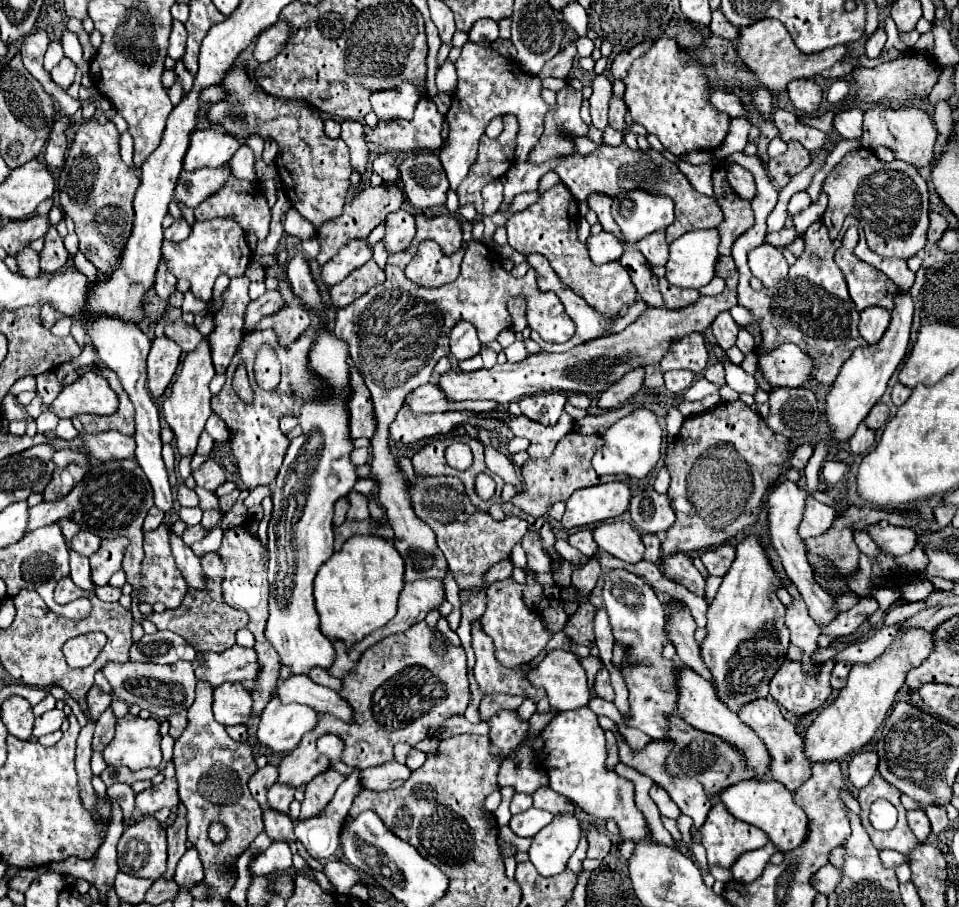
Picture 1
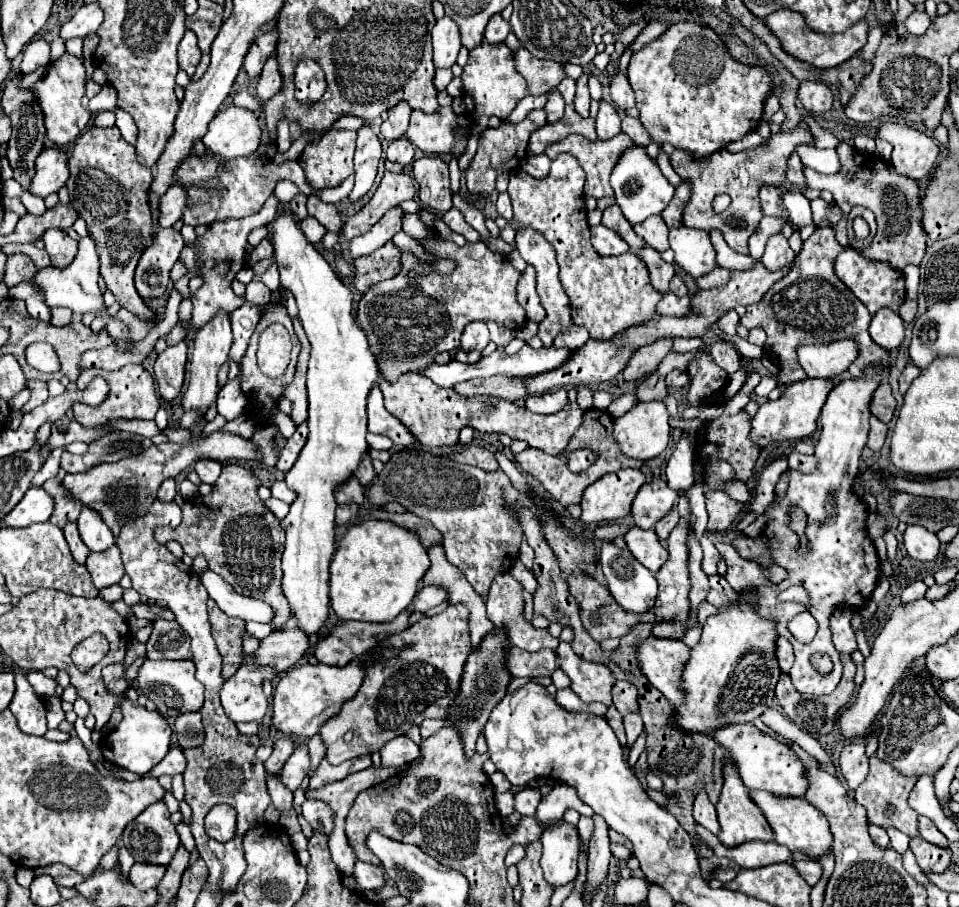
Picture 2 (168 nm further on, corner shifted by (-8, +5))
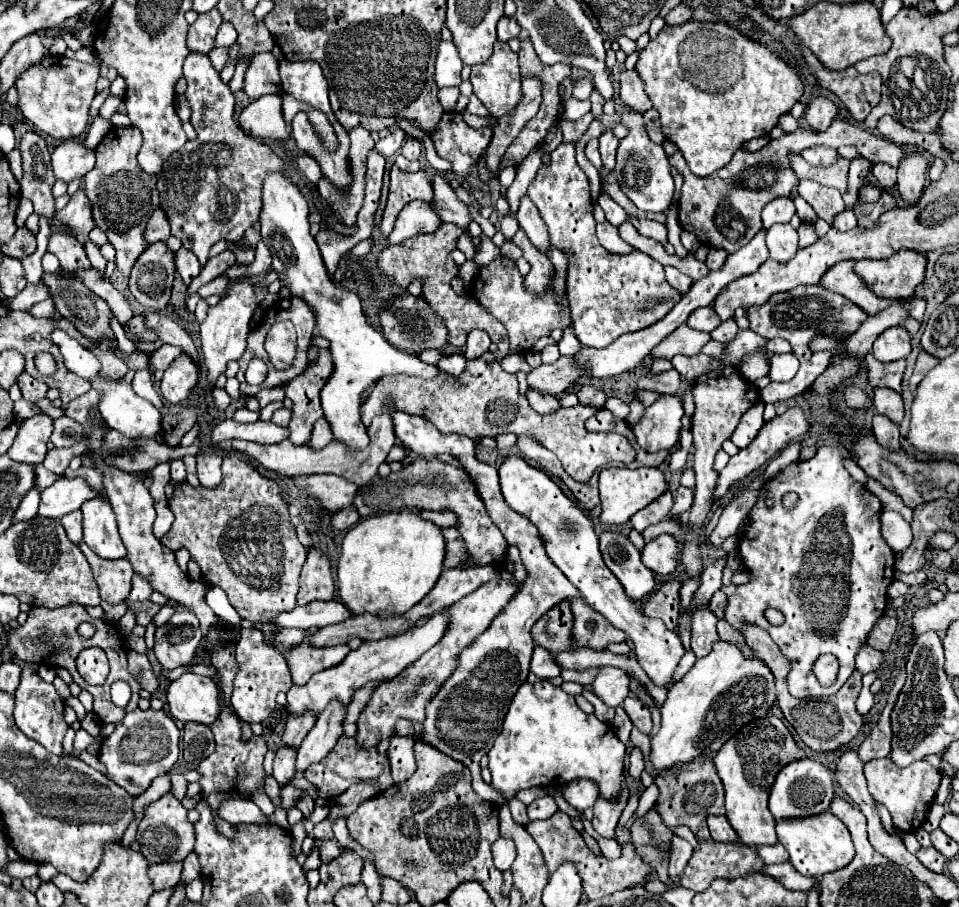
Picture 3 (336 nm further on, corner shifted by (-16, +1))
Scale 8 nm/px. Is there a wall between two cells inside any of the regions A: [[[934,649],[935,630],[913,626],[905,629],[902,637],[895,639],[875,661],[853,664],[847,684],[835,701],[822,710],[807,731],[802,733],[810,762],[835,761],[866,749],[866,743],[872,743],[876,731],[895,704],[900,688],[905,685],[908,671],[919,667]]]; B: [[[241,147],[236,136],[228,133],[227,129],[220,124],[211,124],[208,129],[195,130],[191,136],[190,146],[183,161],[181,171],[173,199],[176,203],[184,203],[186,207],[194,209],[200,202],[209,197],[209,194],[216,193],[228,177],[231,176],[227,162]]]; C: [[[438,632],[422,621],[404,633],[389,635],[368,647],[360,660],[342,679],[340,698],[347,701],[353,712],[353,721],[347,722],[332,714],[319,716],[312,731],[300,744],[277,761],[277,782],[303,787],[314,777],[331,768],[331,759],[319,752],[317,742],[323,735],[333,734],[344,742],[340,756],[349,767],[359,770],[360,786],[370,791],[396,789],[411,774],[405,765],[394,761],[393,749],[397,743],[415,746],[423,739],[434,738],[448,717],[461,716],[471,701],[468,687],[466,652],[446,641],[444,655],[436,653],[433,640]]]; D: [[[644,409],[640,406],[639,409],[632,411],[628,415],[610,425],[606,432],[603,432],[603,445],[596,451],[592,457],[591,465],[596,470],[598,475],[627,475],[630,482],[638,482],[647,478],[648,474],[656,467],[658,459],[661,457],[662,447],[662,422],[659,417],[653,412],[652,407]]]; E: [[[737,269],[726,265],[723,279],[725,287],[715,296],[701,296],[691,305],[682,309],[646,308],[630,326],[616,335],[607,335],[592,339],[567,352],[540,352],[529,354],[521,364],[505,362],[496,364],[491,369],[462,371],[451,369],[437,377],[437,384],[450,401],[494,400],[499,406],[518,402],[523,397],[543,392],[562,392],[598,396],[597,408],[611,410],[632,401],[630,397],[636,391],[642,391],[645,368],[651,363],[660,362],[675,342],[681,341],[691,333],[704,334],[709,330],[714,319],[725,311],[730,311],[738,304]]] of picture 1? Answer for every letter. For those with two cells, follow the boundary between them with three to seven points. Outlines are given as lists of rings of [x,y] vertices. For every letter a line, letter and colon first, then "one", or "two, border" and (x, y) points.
A: one
B: two, border (226, 164), (217, 167), (183, 170)
C: two, border (392, 760), (375, 766), (359, 770)
D: one
E: two, border (644, 368), (638, 365), (635, 368), (629, 369), (612, 386), (606, 388), (598, 396)

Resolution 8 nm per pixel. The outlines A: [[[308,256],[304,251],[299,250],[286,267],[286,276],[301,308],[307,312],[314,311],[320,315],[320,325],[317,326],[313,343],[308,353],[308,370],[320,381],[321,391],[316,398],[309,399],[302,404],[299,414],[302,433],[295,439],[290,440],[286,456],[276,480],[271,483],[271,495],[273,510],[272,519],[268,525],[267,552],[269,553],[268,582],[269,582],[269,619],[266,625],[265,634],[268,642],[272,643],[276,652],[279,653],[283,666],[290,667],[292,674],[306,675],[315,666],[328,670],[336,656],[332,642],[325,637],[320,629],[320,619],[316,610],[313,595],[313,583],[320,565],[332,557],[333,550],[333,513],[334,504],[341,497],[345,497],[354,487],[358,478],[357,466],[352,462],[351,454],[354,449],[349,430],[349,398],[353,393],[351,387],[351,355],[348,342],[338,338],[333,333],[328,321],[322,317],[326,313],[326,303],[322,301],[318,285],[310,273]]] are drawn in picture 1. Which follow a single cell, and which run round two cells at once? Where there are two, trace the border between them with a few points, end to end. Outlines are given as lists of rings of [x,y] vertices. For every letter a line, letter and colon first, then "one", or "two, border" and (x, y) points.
A: one

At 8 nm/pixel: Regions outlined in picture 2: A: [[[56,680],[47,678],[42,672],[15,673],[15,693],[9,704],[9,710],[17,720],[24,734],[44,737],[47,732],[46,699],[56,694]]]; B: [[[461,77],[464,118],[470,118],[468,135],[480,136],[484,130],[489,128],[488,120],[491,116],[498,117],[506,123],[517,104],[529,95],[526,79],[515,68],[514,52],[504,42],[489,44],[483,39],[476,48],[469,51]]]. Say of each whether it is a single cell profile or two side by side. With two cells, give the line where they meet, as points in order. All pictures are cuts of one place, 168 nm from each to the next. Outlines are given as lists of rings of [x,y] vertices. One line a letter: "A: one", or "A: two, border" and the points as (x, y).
A: two, border (25, 673), (29, 685), (45, 700)
B: one

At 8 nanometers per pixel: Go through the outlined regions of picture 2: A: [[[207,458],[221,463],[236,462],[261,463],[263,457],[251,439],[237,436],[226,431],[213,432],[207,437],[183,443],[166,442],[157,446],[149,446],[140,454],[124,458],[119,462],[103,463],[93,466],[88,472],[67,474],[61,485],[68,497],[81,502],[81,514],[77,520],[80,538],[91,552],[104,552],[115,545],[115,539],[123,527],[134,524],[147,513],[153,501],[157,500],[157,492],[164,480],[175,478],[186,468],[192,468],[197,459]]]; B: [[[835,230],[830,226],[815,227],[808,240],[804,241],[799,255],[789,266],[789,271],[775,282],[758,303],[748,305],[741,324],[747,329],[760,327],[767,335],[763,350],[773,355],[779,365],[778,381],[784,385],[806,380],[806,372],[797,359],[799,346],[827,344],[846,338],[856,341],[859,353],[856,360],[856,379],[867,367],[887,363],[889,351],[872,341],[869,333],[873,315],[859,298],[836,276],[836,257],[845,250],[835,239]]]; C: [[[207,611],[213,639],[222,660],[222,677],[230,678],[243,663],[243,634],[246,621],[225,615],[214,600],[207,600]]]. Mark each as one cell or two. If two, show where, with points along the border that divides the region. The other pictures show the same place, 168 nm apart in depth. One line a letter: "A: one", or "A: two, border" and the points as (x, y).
A: two, border (83, 507), (91, 508), (115, 538)
B: one
C: one

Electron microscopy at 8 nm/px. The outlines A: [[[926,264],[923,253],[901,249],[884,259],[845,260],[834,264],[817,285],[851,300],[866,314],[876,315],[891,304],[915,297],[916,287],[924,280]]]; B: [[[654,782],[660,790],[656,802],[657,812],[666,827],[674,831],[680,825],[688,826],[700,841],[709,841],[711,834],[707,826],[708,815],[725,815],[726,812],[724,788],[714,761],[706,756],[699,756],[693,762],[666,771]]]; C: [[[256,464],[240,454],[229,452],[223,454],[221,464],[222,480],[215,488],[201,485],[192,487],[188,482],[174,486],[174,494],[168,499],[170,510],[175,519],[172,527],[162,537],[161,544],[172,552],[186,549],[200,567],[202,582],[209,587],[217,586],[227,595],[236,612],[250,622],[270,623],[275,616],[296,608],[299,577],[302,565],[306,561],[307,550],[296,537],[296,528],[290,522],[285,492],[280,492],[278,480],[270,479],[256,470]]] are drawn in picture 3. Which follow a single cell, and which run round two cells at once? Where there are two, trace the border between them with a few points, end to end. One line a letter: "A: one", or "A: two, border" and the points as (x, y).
A: two, border (855, 261), (853, 271), (876, 295), (886, 298), (899, 298), (901, 300)
B: one
C: one

